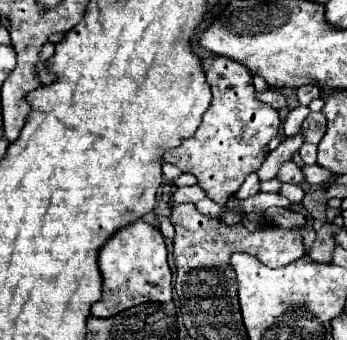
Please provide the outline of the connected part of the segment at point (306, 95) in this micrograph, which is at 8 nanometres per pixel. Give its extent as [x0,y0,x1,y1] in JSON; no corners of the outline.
[298,85,320,105]

